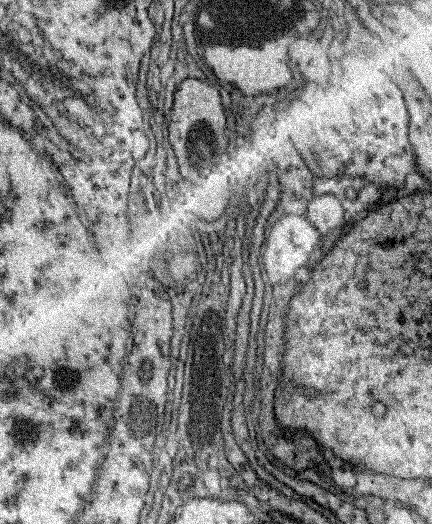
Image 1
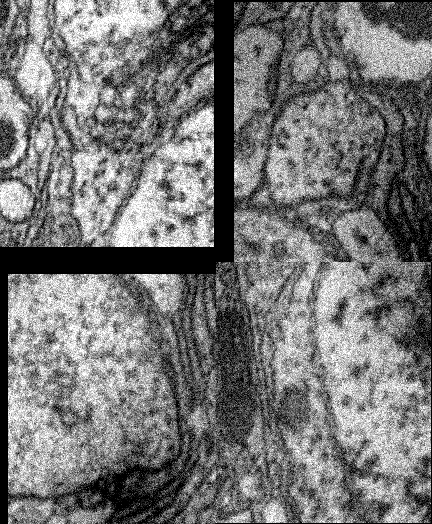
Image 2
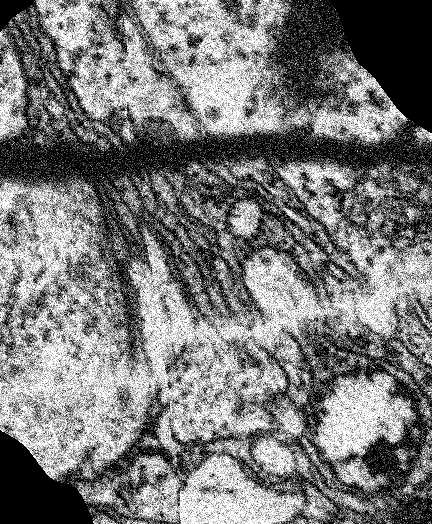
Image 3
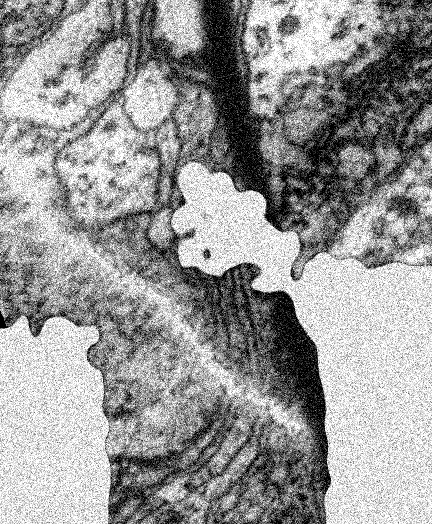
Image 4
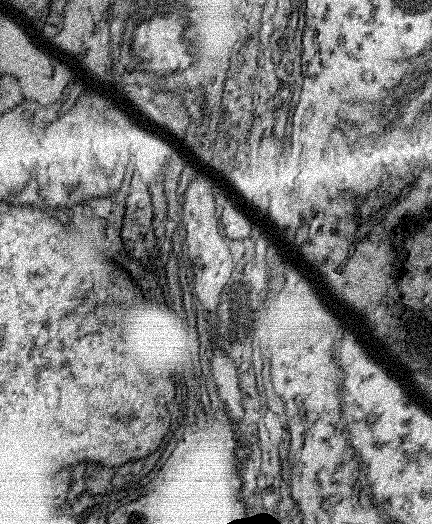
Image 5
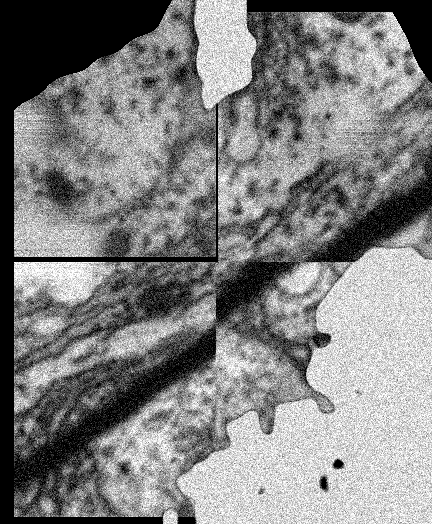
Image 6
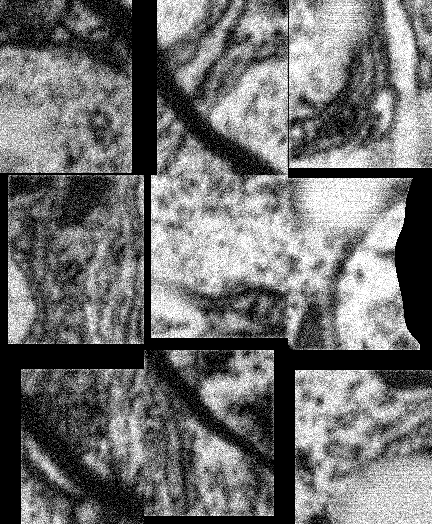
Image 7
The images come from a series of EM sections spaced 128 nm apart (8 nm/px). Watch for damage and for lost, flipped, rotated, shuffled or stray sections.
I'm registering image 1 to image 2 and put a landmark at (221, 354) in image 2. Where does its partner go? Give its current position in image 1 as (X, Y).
(219, 348)

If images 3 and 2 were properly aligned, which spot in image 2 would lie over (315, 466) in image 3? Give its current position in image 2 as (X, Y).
(330, 37)

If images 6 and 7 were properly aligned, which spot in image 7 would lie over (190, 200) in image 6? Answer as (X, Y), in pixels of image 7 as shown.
(295, 263)

